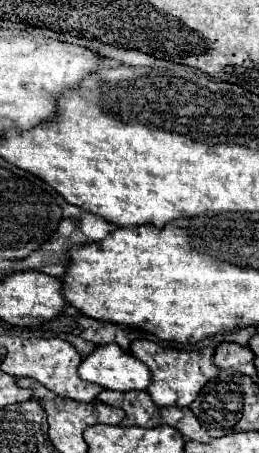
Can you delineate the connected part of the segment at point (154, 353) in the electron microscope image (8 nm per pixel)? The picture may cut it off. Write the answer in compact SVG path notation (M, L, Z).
M137 339L131 343L131 355L143 361L151 371L151 385L149 395L153 403L157 405L191 405L201 387L217 377L219 369L213 365L213 347L201 347L201 349L175 349L175 347L161 347L147 339Z

